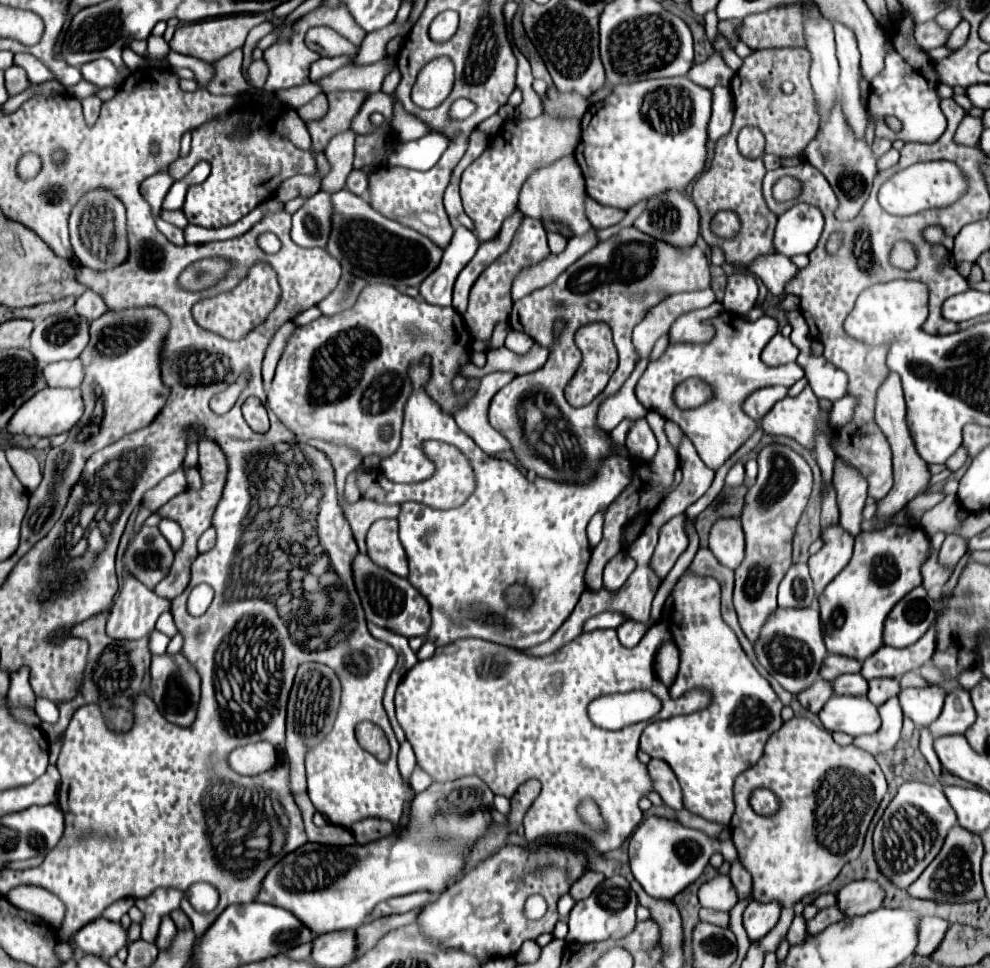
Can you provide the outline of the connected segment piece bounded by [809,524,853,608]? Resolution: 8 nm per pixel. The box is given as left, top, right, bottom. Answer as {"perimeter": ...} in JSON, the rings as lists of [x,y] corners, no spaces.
{"perimeter":[[[839,524],[825,528],[821,536],[825,540],[825,546],[809,558],[809,570],[815,584],[815,600],[811,604],[813,608],[819,608],[817,598],[837,576],[837,572],[841,572],[849,564],[853,554],[853,536],[849,536]]]}

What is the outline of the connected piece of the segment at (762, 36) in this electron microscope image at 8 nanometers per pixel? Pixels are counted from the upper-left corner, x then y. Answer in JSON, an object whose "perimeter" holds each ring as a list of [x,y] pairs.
{"perimeter":[[[779,8],[761,16],[751,16],[743,20],[741,26],[735,28],[739,42],[745,42],[749,48],[789,48],[789,46],[803,46],[803,32],[801,20],[797,20],[797,12],[793,8]]]}

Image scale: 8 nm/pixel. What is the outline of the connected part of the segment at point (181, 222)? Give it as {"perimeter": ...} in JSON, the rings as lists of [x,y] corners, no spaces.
{"perimeter":[[[163,210],[163,212],[161,212],[161,218],[167,220],[167,222],[171,222],[171,224],[175,224],[175,226],[179,226],[179,228],[185,228],[185,226],[187,226],[187,218],[185,218],[183,210],[175,210],[175,212]]]}

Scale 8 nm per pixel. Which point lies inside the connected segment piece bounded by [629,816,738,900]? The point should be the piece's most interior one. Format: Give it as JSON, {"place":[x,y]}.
{"place":[665,857]}

